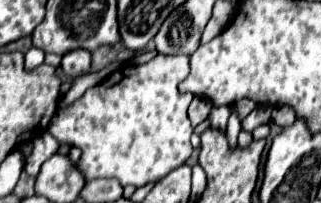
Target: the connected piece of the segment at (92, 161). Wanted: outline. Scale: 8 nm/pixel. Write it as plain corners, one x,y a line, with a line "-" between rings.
157,54
147,64
123,64
79,100
59,108
49,132
61,144
83,150
79,168
85,180
117,178
123,186
157,182
193,152
189,140
193,126
187,116
193,94
179,90
187,74
189,56

